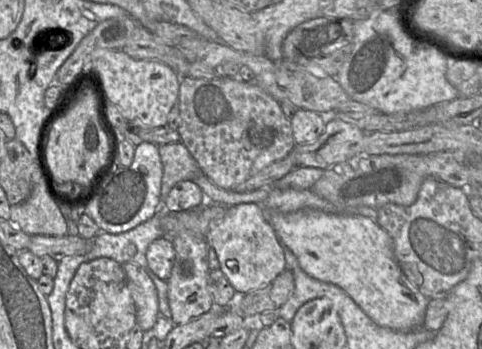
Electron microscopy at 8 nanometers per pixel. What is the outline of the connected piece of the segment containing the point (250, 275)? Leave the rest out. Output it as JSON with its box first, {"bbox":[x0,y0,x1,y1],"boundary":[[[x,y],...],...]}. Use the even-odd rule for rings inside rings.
{"bbox":[206,203,286,298],"boundary":[[[241,203],[228,207],[220,218],[211,223],[209,231],[206,234],[206,241],[215,250],[220,263],[220,270],[237,292],[237,298],[238,295],[244,295],[267,286],[286,269],[281,241],[267,221],[266,211],[260,204]]]}

